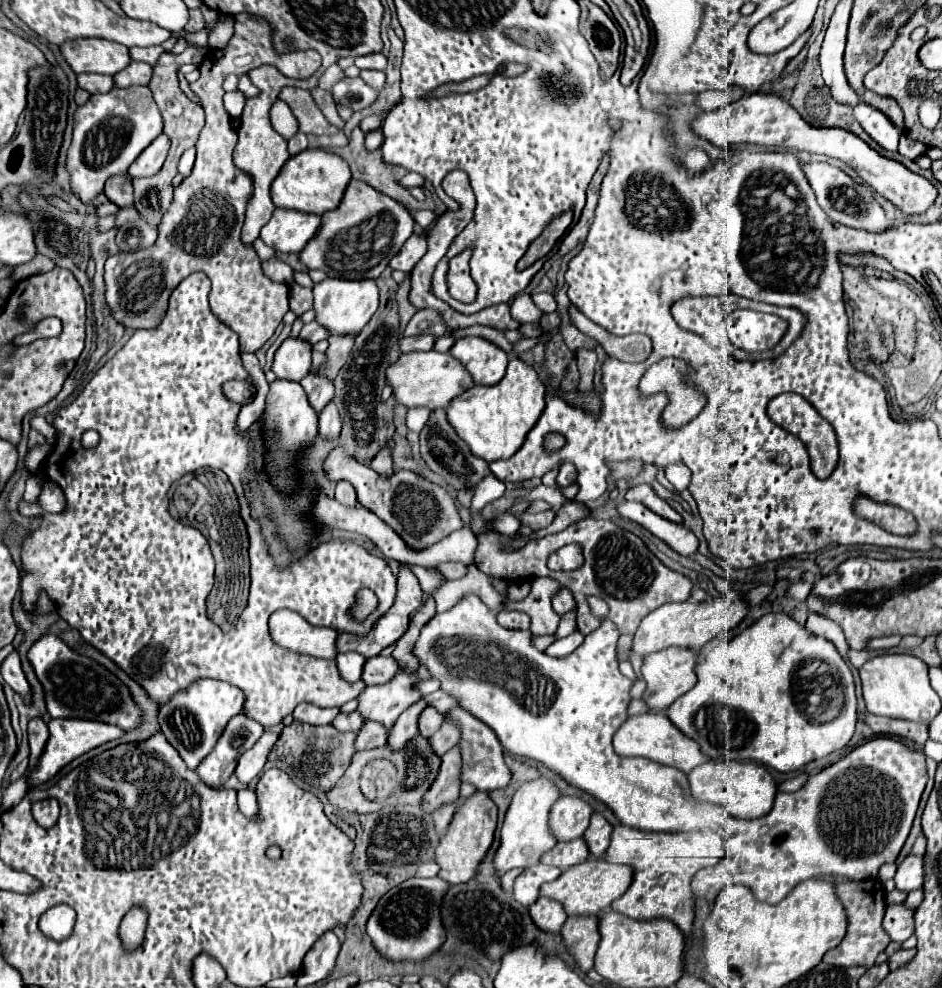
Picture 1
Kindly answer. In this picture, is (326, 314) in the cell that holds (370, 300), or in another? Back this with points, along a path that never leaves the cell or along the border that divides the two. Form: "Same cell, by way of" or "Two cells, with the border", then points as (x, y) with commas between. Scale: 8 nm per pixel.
Same cell, by way of (349, 318)

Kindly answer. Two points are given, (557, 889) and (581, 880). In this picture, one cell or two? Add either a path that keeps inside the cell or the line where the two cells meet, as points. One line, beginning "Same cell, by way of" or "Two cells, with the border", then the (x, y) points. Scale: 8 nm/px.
Same cell, by way of (561, 881)

